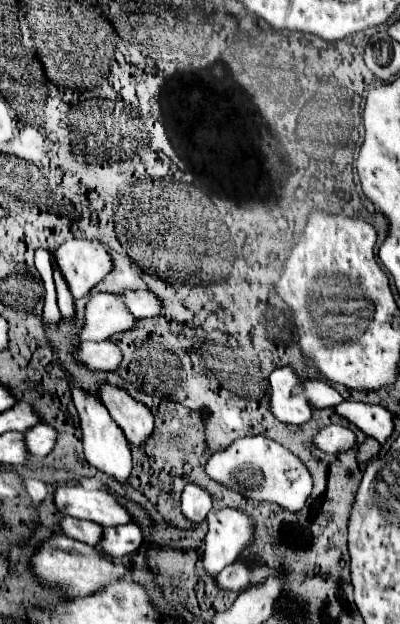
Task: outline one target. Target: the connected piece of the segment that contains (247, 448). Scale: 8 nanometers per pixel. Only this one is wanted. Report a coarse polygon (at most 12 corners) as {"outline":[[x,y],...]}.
{"outline":[[268,436],[234,440],[206,474],[252,502],[298,512],[306,464]]}

